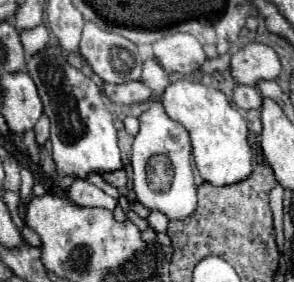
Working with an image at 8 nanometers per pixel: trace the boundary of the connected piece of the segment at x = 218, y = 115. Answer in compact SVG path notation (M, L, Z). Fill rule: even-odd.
M178 79L164 89L160 97L168 117L186 127L192 139L192 155L200 177L212 185L232 185L252 173L252 149L248 145L248 127L240 109L228 97L212 87Z

